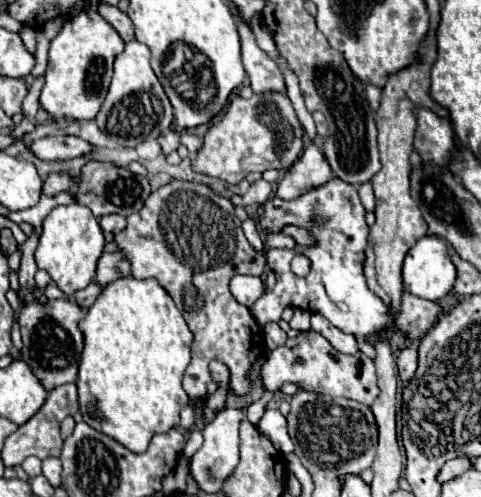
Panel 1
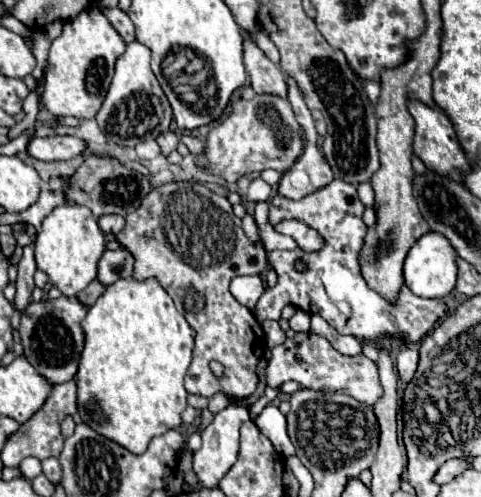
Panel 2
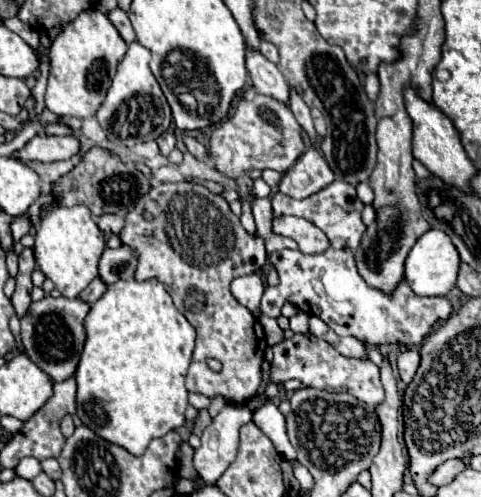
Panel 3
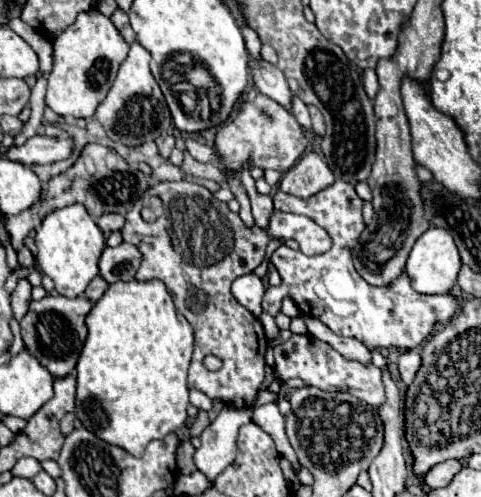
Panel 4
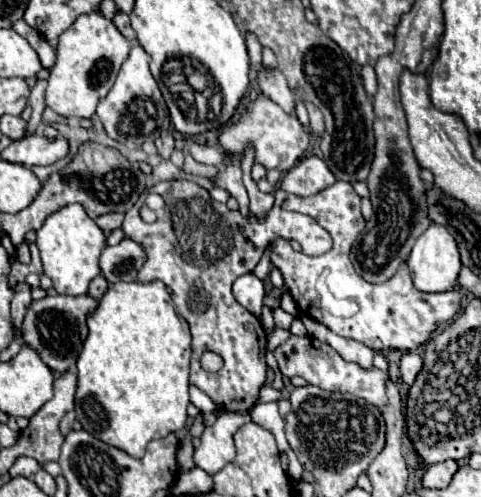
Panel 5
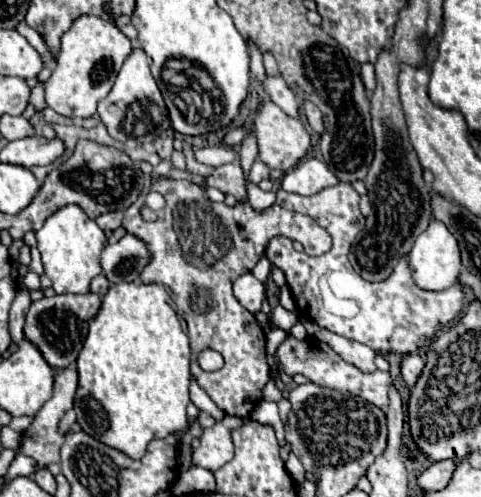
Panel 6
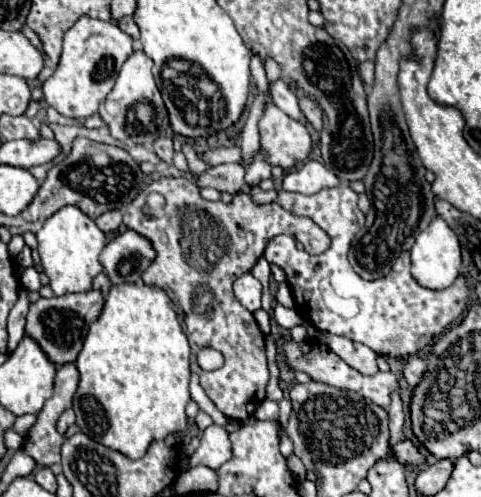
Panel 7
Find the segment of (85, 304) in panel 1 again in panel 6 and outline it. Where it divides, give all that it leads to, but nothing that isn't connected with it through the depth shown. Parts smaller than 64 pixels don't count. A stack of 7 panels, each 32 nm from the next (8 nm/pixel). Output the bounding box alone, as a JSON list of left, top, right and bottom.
[90,274,110,296]

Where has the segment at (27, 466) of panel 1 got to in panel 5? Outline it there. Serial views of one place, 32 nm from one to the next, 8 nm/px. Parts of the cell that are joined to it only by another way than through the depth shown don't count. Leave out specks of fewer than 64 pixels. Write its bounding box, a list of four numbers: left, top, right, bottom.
[10,456,42,478]

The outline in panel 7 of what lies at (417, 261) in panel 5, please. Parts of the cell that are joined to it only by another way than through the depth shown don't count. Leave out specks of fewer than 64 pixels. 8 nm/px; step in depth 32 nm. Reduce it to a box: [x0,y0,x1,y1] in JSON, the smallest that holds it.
[410,218,462,290]

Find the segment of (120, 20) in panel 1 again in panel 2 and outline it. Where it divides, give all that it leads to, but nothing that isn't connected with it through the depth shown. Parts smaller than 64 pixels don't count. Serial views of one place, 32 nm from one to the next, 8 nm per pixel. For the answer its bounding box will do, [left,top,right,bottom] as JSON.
[104,8,136,44]

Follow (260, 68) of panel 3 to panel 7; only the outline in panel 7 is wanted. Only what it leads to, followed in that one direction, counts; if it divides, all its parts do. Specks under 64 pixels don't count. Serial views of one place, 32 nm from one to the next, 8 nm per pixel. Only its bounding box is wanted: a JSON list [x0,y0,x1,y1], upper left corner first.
[270,80,306,124]

